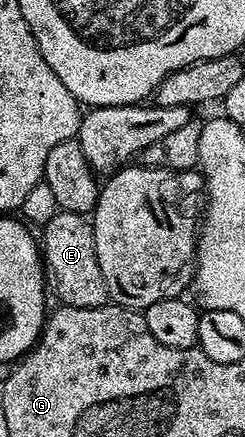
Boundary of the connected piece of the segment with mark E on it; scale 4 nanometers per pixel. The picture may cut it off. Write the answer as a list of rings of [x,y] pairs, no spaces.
[[[58,211],[51,222],[43,226],[39,247],[43,253],[45,279],[50,293],[58,296],[66,308],[94,308],[110,303],[107,282],[103,282],[103,270],[99,270],[99,258],[95,254],[93,225],[86,217],[74,212]]]

